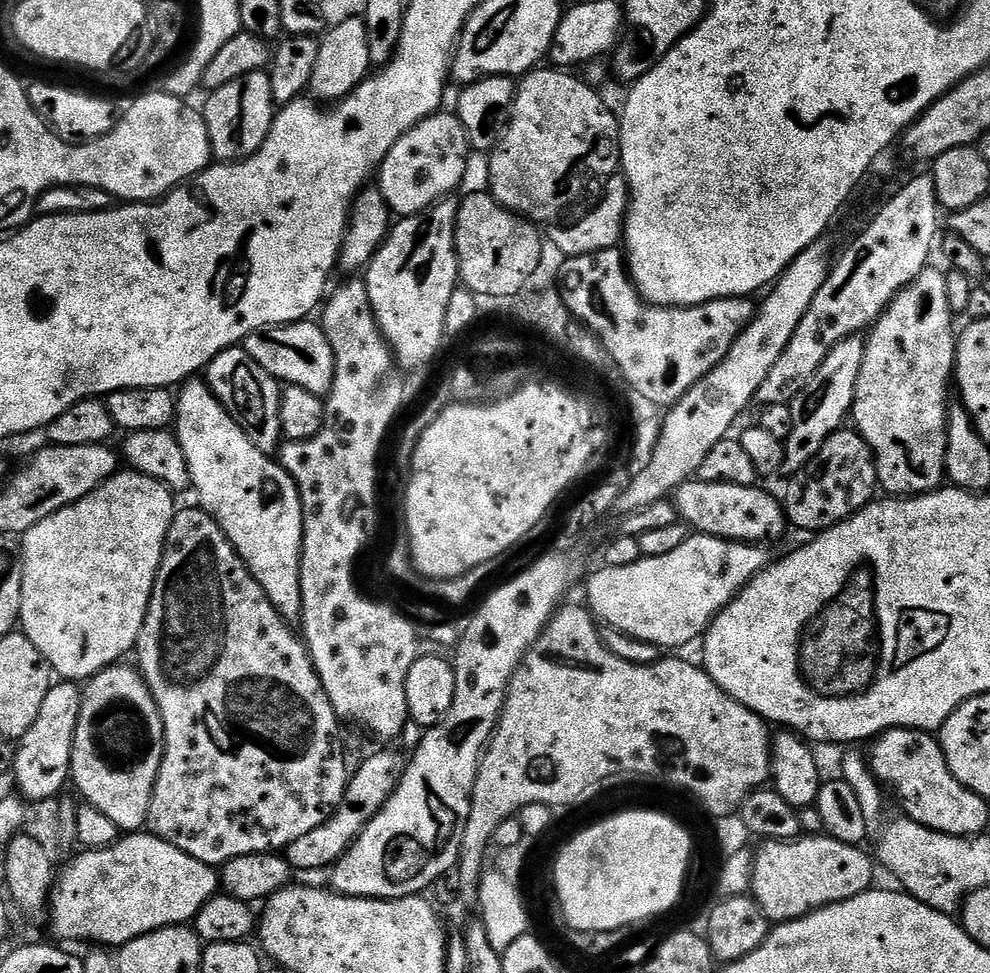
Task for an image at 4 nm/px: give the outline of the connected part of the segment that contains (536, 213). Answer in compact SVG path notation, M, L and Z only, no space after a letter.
M555 66L544 67L537 67L519 81L508 129L487 157L488 172L492 175L490 194L503 208L509 208L516 215L533 222L552 220L562 215L583 194L591 176L615 176L622 168L617 113L612 113L607 102L576 74Z

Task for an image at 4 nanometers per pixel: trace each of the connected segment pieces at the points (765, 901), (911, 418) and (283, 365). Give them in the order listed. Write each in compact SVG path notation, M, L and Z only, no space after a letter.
M800 838L795 842L791 840L767 840L765 839L763 843L760 844L761 848L755 849L754 855L756 861L754 862L754 874L752 875L752 887L750 889L751 895L760 903L760 909L763 910L768 915L769 921L772 922L783 922L786 920L797 920L803 916L809 916L811 912L816 912L820 908L825 908L831 904L837 904L843 900L849 900L854 898L858 894L869 891L873 887L872 884L872 864L874 868L874 860L871 855L868 856L863 851L863 847L854 844L843 844L837 840L831 838Z
M935 266L925 268L914 282L910 282L903 288L897 296L890 302L888 309L880 315L880 319L872 325L866 336L864 345L864 357L862 358L862 370L858 374L856 383L856 393L852 399L852 410L850 413L851 423L855 431L859 432L860 437L870 446L873 456L876 457L876 474L878 484L881 489L884 488L889 497L903 498L906 496L921 496L924 492L934 492L945 483L946 473L946 450L948 449L948 413L950 403L948 404L948 384L953 383L954 369L956 367L956 341L958 339L957 329L952 329L952 320L954 313L950 310L950 302L946 295L946 275L943 271L939 272Z
M311 319L299 320L293 324L279 324L273 328L263 328L257 332L251 332L244 339L242 347L250 354L250 358L254 358L254 362L258 362L258 366L262 366L262 370L266 370L266 374L279 380L281 385L310 390L310 394L321 398L327 397L328 391L334 386L334 368L336 366L334 350L330 346L323 328Z

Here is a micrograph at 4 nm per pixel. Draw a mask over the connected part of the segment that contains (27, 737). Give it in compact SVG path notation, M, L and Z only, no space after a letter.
M53 683L46 694L46 702L42 702L42 710L38 710L38 720L15 745L10 772L16 775L19 795L25 801L55 800L65 791L64 783L67 785L72 775L74 730L78 726L83 697L79 683Z

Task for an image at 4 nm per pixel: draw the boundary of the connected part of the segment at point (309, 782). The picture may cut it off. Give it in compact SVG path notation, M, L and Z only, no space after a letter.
M199 506L181 507L166 534L162 562L134 652L140 655L138 671L148 684L164 723L164 757L148 807L147 827L151 835L170 842L170 846L178 846L178 850L190 854L190 858L198 858L198 862L203 864L222 866L228 860L246 854L275 853L286 849L290 842L302 838L302 834L310 834L310 830L322 826L322 822L330 819L344 803L344 791L350 779L350 764L348 768L344 752L340 749L342 724L334 706L330 706L330 698L322 686L320 675L316 673L307 644L297 633L296 636L292 633L292 628L293 625L284 620L282 614L278 614L270 598L266 598L266 590L254 582L250 570L236 552L236 547L230 538L226 538L214 517Z

